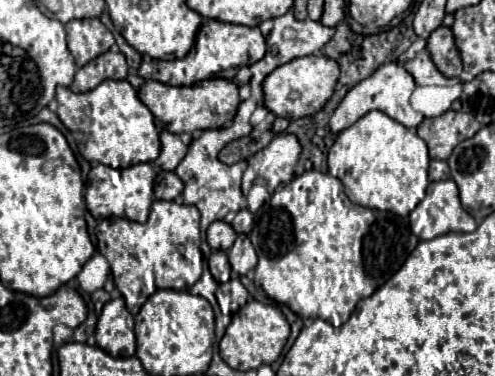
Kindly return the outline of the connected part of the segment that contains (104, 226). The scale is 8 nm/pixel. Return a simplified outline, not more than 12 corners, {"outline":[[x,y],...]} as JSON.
{"outline":[[195,205],[109,217],[97,249],[131,315],[202,275]]}

